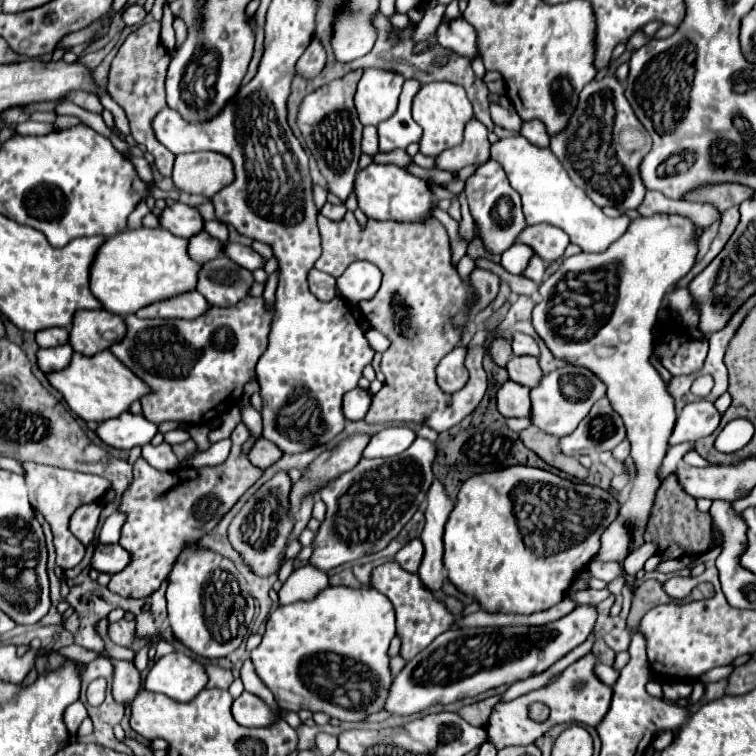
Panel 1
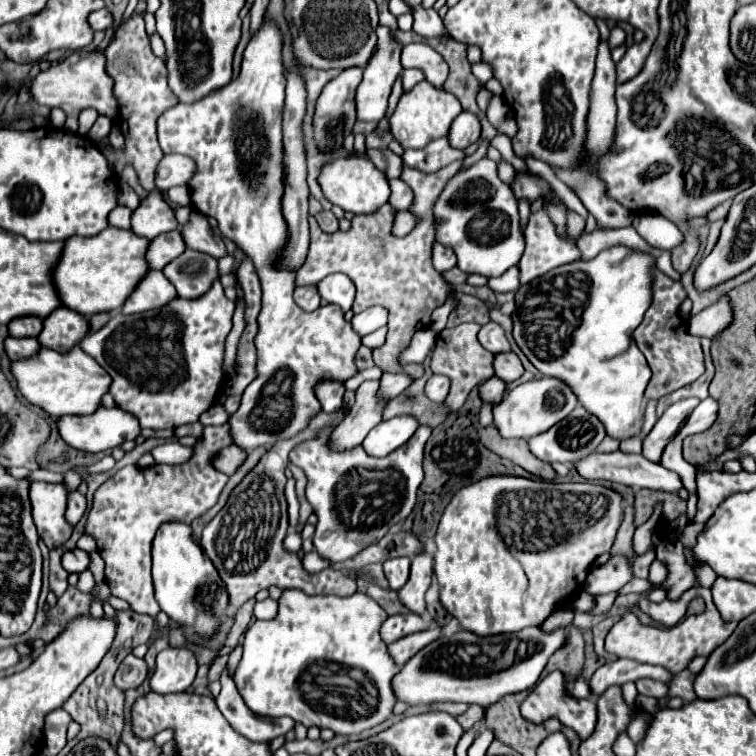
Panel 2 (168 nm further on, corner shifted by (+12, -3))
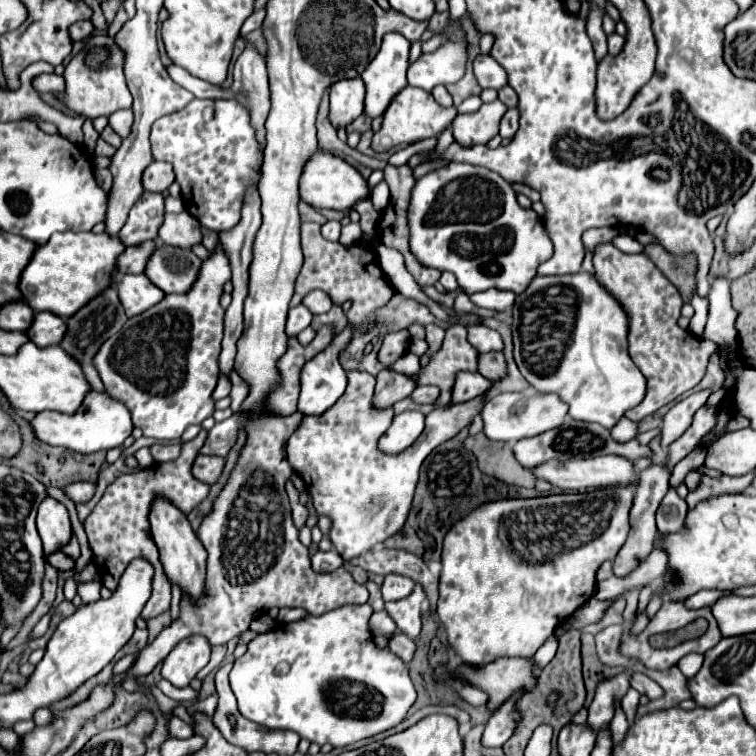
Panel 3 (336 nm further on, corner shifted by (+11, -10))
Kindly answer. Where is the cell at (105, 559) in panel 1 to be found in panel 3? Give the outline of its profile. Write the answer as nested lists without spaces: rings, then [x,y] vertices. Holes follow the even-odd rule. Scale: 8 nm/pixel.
[[[61,550],[53,552],[51,556],[47,556],[47,562],[49,562],[53,568],[57,568],[57,570],[73,570],[73,568],[75,568],[75,560],[69,558],[67,554],[63,554]]]

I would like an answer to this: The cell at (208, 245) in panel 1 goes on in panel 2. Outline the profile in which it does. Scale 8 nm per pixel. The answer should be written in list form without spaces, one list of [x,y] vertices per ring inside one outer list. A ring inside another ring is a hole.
[[[168,231],[164,235],[158,235],[156,239],[150,241],[148,251],[144,255],[146,263],[150,269],[164,269],[174,257],[178,257],[186,249],[184,239],[180,231]]]

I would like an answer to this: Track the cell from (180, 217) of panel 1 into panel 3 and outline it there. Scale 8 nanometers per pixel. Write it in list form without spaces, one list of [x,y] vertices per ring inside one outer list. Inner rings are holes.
[[[145,192],[141,202],[133,206],[125,226],[119,230],[119,238],[125,246],[137,246],[145,240],[155,240],[165,216],[165,200],[161,194]]]

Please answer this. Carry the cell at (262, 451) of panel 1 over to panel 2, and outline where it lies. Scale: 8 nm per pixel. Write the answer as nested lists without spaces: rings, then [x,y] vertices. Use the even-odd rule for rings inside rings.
[[[228,445],[228,447],[220,449],[220,455],[216,455],[216,459],[212,459],[212,465],[222,473],[232,475],[242,465],[244,459],[246,459],[246,451],[242,451],[240,447]]]

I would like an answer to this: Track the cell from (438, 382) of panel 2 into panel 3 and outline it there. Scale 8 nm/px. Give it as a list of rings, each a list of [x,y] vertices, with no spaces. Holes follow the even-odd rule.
[[[417,386],[411,394],[411,398],[417,404],[433,404],[439,398],[439,388],[437,386]]]

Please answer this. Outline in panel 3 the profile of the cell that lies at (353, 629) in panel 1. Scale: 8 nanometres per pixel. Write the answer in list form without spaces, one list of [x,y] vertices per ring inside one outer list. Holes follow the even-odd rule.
[[[347,604],[347,606],[341,606],[341,608],[335,608],[323,616],[311,616],[307,614],[305,618],[297,620],[297,622],[289,622],[289,624],[277,624],[275,628],[271,628],[269,632],[263,632],[263,634],[257,634],[249,644],[247,644],[247,652],[235,660],[235,666],[231,670],[231,688],[233,688],[233,694],[239,702],[239,712],[253,720],[255,724],[261,724],[265,728],[271,728],[271,730],[293,730],[297,732],[301,738],[307,738],[311,742],[317,742],[319,746],[323,744],[333,744],[335,748],[345,748],[353,742],[359,742],[363,738],[369,738],[369,736],[375,736],[379,732],[385,732],[393,726],[397,726],[399,722],[403,722],[403,718],[407,716],[411,704],[415,702],[415,688],[411,684],[411,678],[409,678],[409,672],[407,672],[407,666],[403,664],[401,658],[397,658],[391,650],[381,650],[377,648],[377,644],[373,642],[373,634],[371,634],[371,628],[369,628],[369,618],[373,614],[373,608],[369,604]]]

